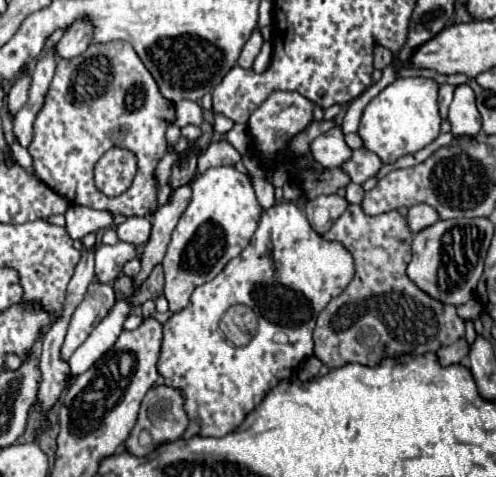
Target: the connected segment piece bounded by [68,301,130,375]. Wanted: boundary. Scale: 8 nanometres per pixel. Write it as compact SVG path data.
M116 301L112 311L94 327L94 331L88 335L88 339L74 351L68 365L72 375L80 375L88 371L118 339L122 333L124 317L130 313L128 301Z

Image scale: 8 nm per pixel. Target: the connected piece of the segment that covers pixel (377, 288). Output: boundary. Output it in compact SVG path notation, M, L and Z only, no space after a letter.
M348 205L348 209L334 223L334 227L324 235L324 239L342 243L354 257L354 267L356 267L350 285L324 307L324 311L318 315L316 321L314 355L324 363L324 367L332 369L346 363L378 365L380 359L384 357L398 357L404 353L420 355L426 351L436 351L442 365L452 365L452 363L460 363L468 355L470 345L466 343L464 319L458 317L456 307L432 299L406 275L408 259L412 257L412 249L410 249L412 231L406 219L398 211L390 211L378 217L368 217L364 215L360 205Z

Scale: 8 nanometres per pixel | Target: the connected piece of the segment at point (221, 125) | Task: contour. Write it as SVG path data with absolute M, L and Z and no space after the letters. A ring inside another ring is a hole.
M214 115L214 131L216 131L216 133L226 135L232 127L234 127L232 119L228 119L228 117L224 117L224 115Z

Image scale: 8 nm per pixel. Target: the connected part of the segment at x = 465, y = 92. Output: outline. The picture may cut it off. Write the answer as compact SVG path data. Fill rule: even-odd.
M468 85L456 87L454 99L450 103L448 121L452 123L454 139L480 133L480 113L474 103L474 91Z

